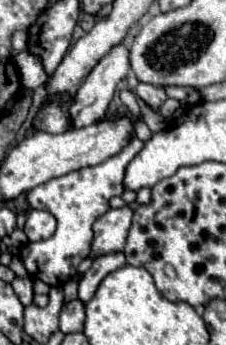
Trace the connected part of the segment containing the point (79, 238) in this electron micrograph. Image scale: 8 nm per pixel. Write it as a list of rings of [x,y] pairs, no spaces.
[[[132,136],[128,140],[128,144],[116,156],[110,156],[102,164],[88,166],[88,168],[76,170],[76,172],[68,172],[66,176],[48,180],[46,184],[40,184],[28,192],[30,208],[48,210],[58,220],[58,228],[52,238],[40,240],[40,242],[28,242],[20,250],[20,258],[32,278],[38,278],[38,280],[46,282],[48,286],[58,288],[76,274],[78,264],[90,252],[94,220],[98,220],[102,214],[108,212],[108,208],[110,208],[108,200],[112,196],[120,196],[124,192],[122,178],[124,178],[126,166],[142,150],[142,146],[144,146],[144,142],[138,140],[136,136]]]

